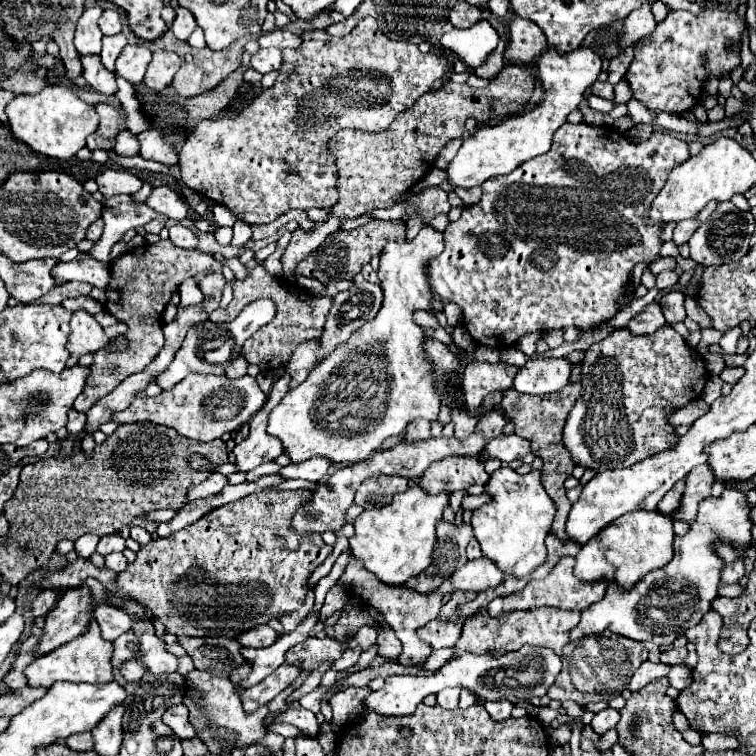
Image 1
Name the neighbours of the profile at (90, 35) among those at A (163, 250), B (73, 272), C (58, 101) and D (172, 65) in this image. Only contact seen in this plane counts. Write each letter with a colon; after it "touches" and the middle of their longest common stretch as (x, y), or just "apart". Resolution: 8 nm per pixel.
A: apart
B: apart
C: apart
D: apart

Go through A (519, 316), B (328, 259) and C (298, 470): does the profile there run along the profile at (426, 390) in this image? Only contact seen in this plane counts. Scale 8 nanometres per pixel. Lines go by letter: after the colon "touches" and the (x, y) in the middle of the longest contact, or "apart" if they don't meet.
A: touches (431, 261)
B: touches (388, 242)
C: touches (313, 457)

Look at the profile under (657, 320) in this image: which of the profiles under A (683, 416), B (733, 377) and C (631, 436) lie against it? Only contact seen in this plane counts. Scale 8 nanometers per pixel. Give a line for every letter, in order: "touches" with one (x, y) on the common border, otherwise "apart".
A: apart
B: apart
C: touches (644, 335)

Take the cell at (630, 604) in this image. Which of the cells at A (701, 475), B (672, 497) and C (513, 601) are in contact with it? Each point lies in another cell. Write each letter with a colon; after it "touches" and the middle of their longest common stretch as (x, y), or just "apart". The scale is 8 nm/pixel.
A: touches (697, 509)
B: apart
C: touches (596, 601)

